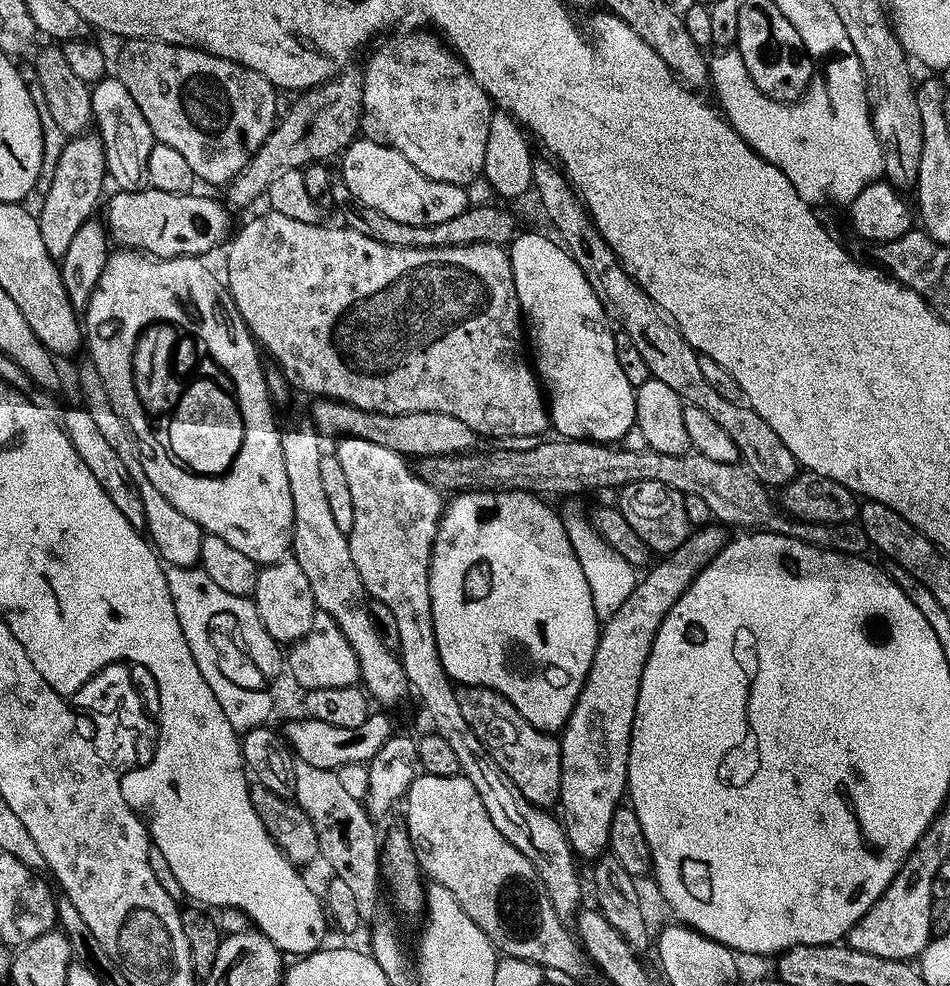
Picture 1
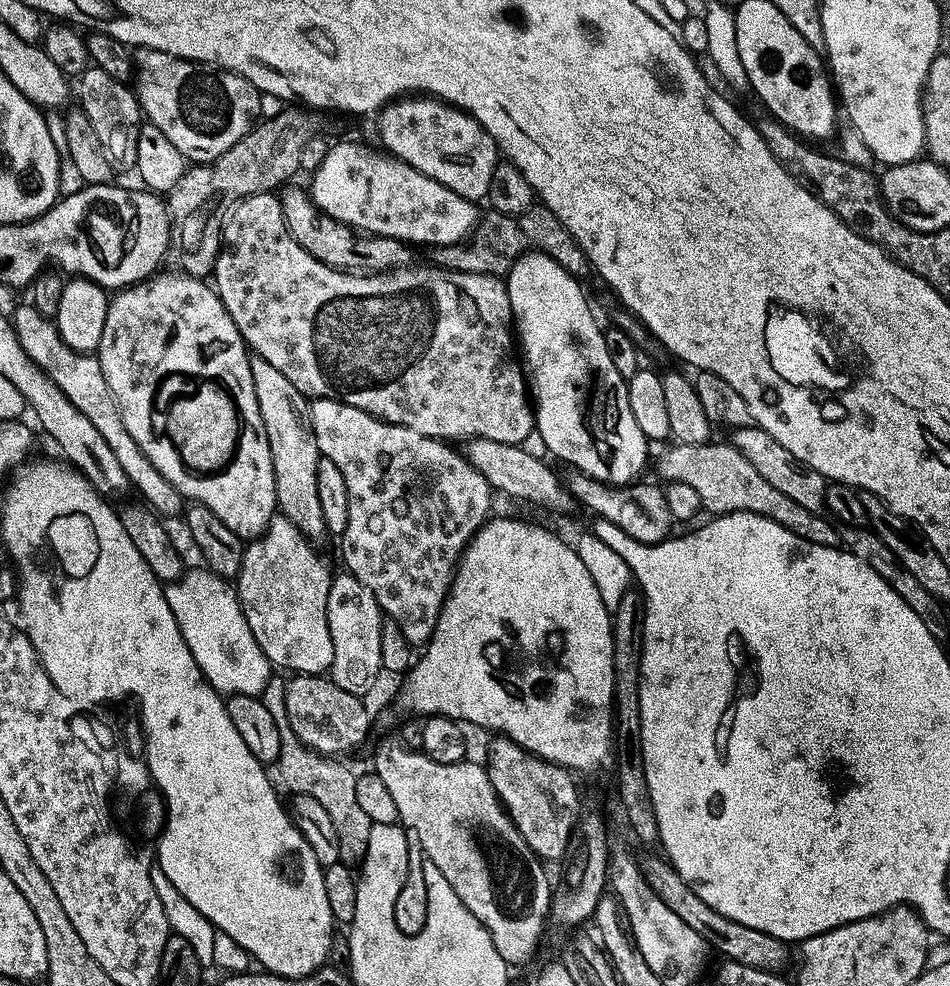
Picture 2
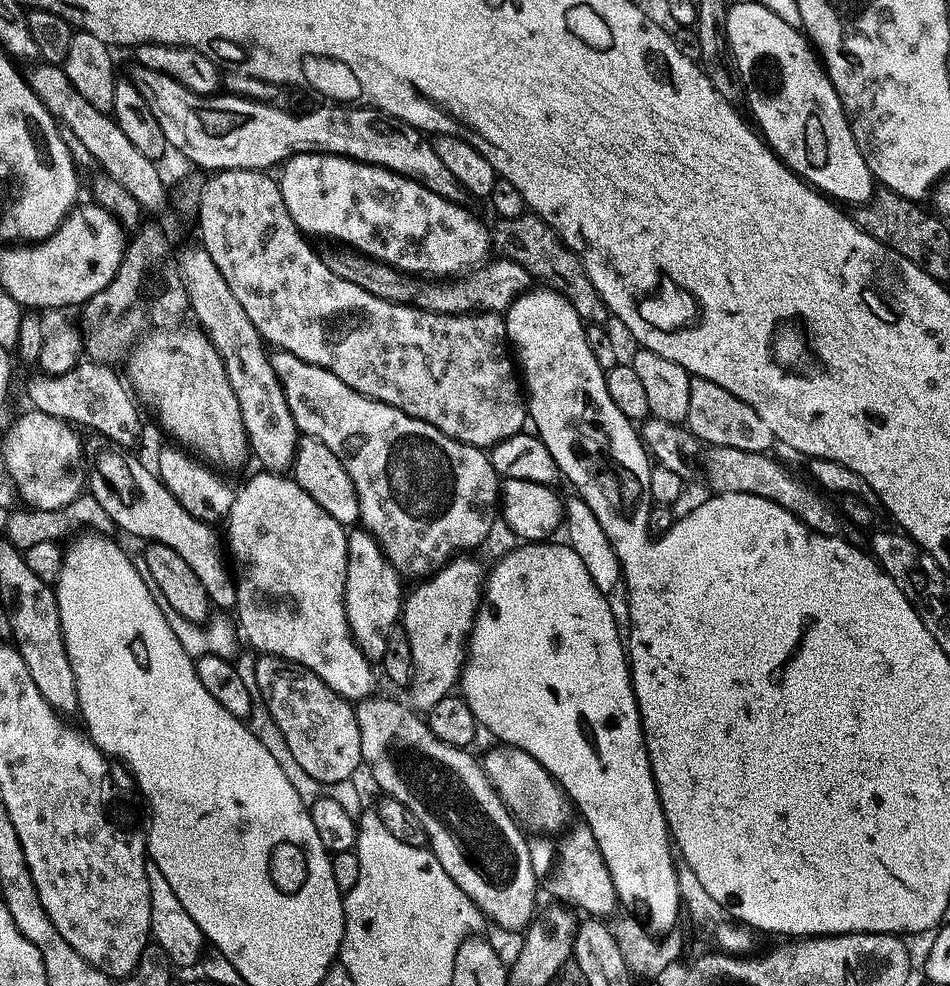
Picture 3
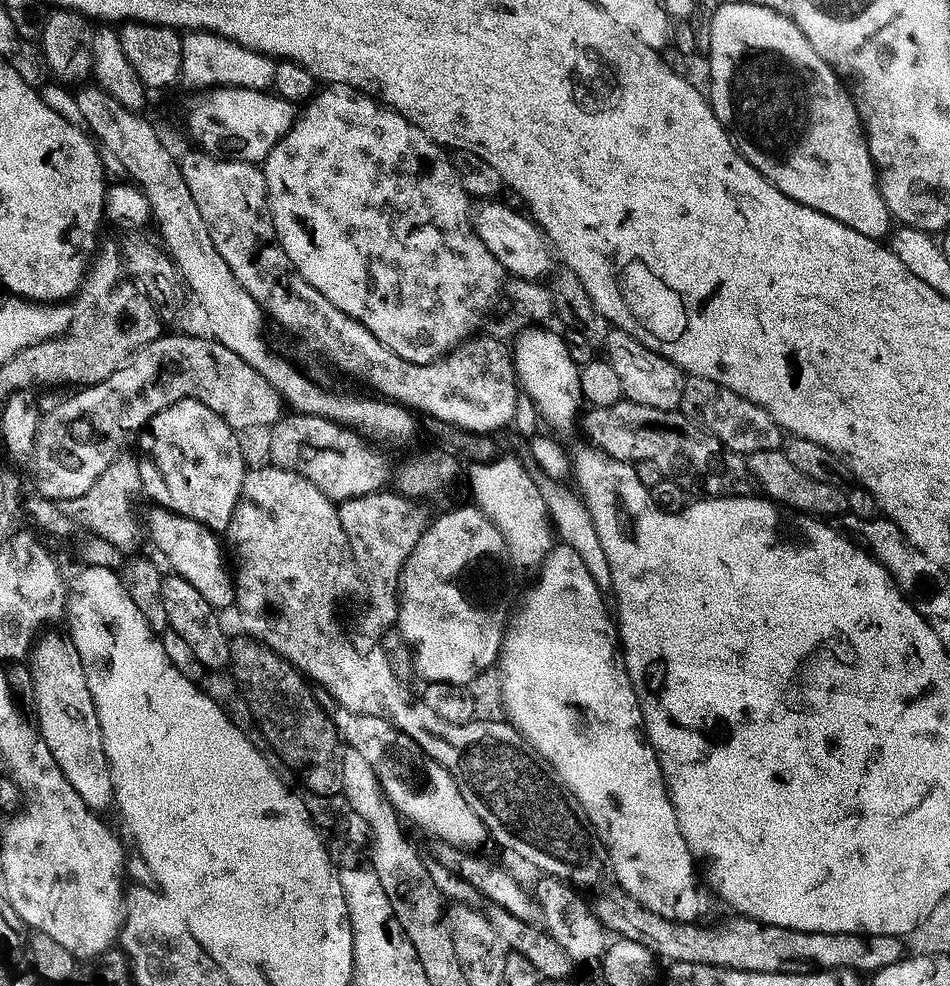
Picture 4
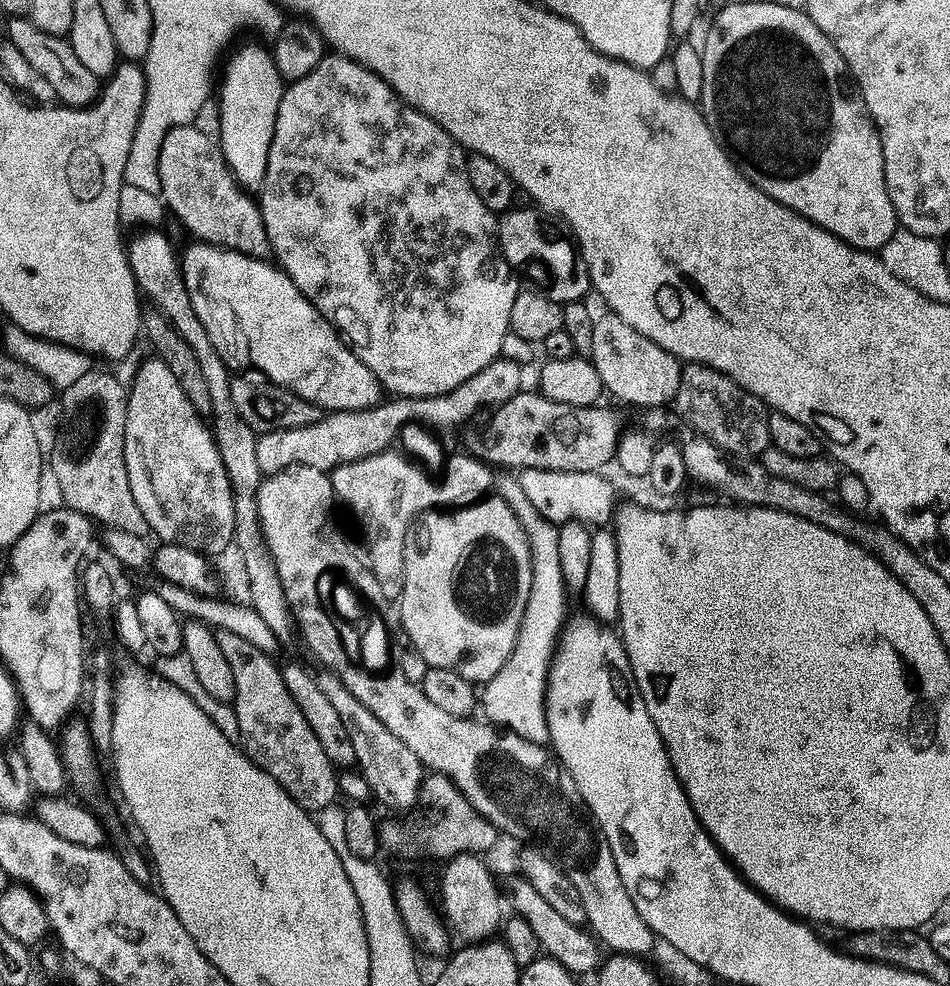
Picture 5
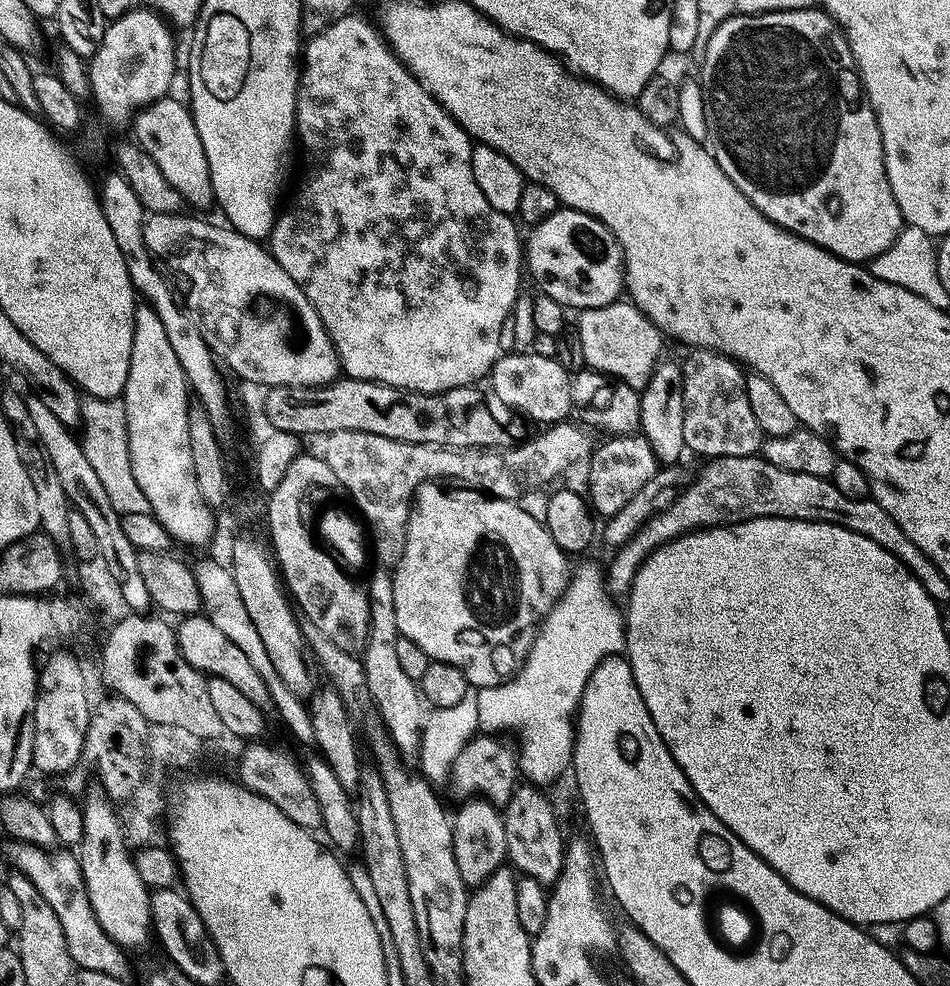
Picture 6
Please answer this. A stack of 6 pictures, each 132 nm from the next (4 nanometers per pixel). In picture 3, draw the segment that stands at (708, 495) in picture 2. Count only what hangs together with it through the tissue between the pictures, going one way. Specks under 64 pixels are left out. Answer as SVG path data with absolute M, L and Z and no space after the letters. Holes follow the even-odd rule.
M708 448L708 461L704 468L708 471L708 480L712 483L712 492L726 494L750 494L758 498L766 498L766 502L774 502L774 506L782 506L798 522L802 522L810 530L823 536L840 536L840 520L842 516L828 505L829 497L821 494L811 483L803 484L792 472L787 472L782 465L768 454L746 454L746 450L730 450L729 448Z

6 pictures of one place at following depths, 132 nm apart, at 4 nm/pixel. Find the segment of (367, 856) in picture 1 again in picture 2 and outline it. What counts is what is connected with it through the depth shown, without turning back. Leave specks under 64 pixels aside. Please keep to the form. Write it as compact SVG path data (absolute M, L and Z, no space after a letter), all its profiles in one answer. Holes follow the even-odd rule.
M273 678L266 686L262 697L266 709L270 710L271 717L278 724L279 737L282 742L278 763L280 776L284 779L284 784L289 788L292 796L314 798L330 813L330 818L334 822L334 830L338 833L340 863L349 866L363 865L366 850L370 850L370 830L373 822L361 809L355 793L357 773L352 773L339 759L318 755L300 741L298 734L294 734L294 730L290 726L290 714L286 714L287 689L288 685L283 679L280 681L280 678Z

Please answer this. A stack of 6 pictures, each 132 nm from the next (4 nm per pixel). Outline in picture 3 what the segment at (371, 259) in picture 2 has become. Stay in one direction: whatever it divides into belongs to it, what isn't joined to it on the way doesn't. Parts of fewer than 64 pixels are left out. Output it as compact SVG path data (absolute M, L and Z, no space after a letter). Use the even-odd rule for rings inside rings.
M351 250L341 253L341 256L329 255L326 260L328 269L338 274L338 278L346 278L346 282L354 282L354 286L362 286L362 290L389 300L391 304L407 304L424 312L437 312L439 316L470 316L481 312L507 314L514 302L525 296L534 284L534 279L526 269L505 258L493 259L459 278L448 278L443 282L417 282L388 264L365 259Z

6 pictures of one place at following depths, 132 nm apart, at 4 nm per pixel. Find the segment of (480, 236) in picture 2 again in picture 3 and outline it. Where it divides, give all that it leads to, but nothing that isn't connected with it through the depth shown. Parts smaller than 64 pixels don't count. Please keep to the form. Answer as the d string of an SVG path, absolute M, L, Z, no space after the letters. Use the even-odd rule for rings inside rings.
M525 214L516 220L502 220L498 224L496 232L494 228L494 248L501 257L518 263L535 281L562 294L587 325L605 326L608 323L611 312L586 274L580 256L565 246L548 223L535 214Z

